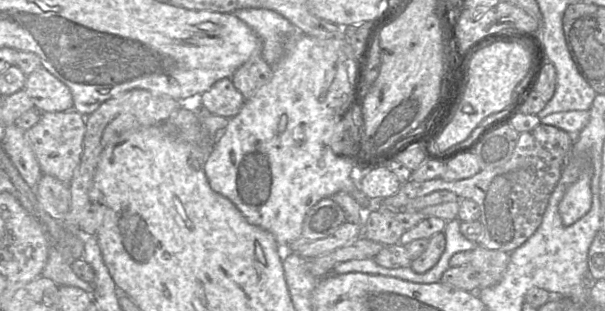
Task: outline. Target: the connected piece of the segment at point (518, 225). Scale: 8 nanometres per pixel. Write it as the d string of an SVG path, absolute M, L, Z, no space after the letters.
M540 123L532 130L519 134L510 159L498 167L483 169L470 178L455 181L445 181L440 177L426 181L410 179L401 184L394 195L376 203L403 209L412 200L431 192L451 191L460 199L471 199L479 205L479 220L483 225L483 232L476 244L490 250L512 253L540 226L550 195L571 156L574 141L574 135L555 126Z

